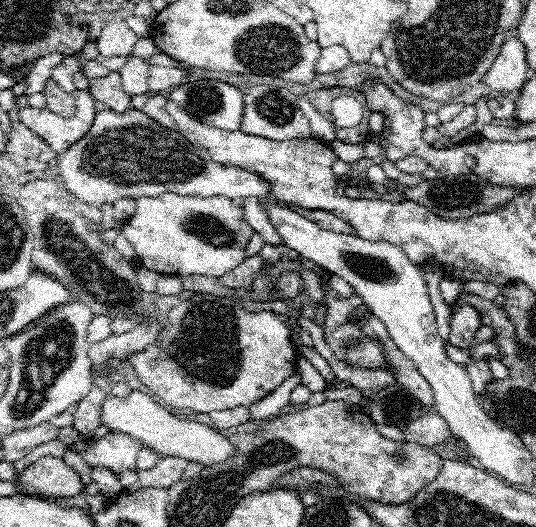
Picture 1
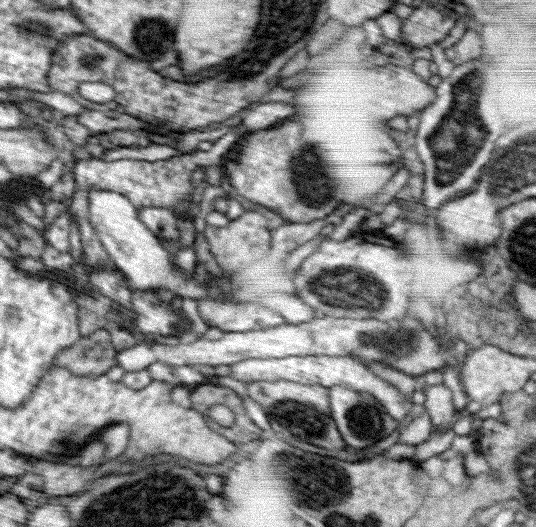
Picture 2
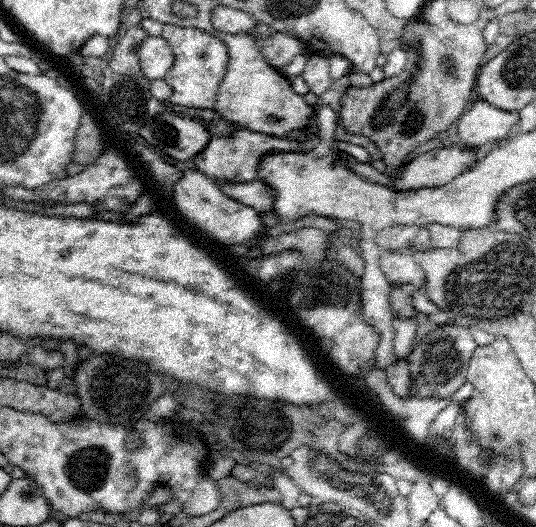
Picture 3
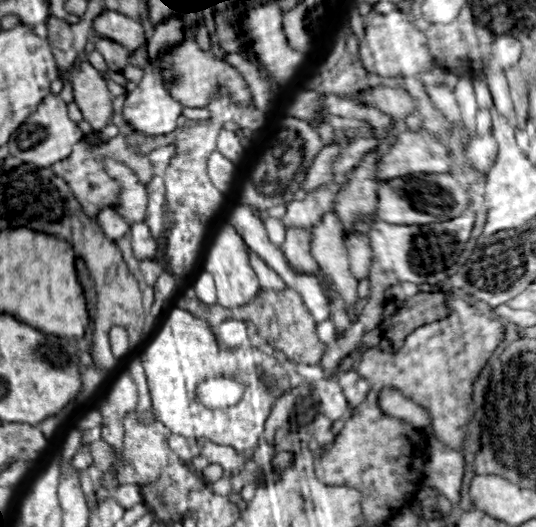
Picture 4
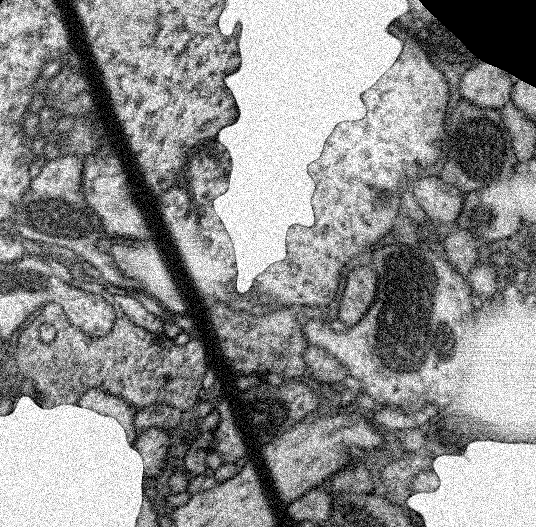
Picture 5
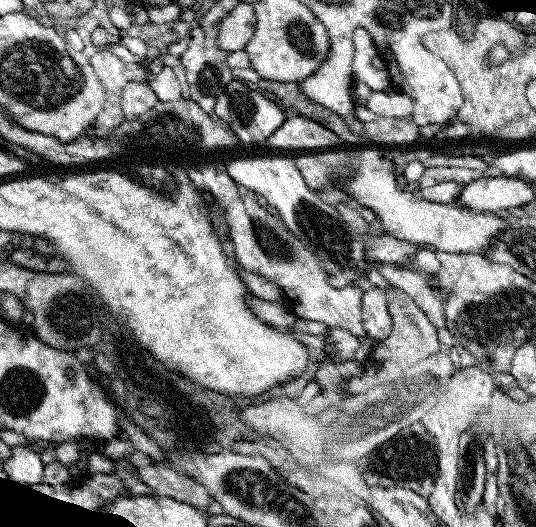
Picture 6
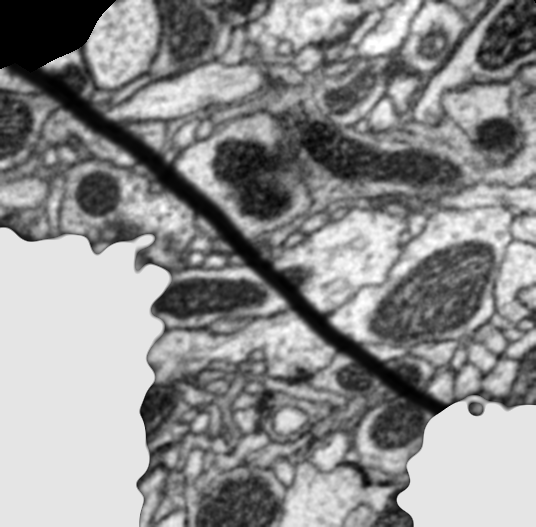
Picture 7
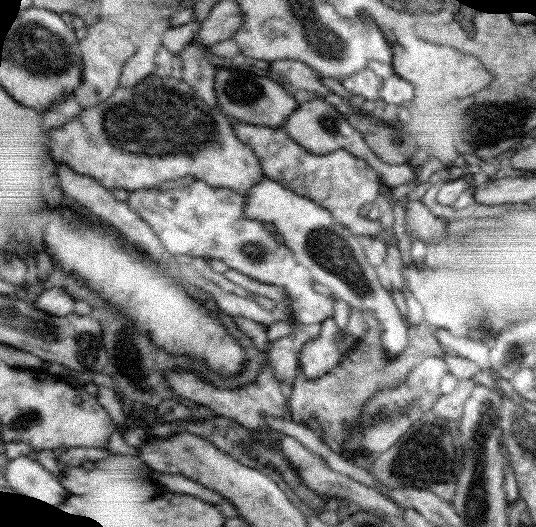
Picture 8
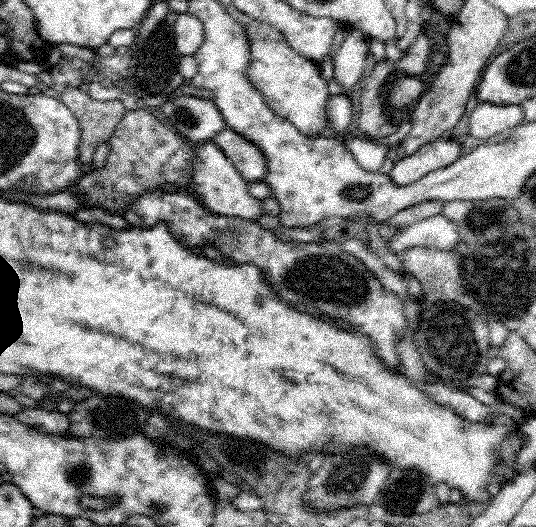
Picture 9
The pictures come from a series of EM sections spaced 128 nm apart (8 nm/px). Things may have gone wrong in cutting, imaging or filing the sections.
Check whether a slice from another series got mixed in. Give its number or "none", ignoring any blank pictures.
5

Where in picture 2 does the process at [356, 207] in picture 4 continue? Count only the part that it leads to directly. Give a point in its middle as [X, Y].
[406, 385]

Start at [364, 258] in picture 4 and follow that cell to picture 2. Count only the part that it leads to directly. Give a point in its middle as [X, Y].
[326, 370]

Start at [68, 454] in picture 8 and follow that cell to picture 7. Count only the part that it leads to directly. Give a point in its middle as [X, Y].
[223, 36]

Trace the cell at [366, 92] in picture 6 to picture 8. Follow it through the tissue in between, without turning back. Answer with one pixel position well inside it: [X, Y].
[365, 84]

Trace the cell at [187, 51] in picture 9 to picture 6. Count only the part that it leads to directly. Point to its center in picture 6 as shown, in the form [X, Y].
[237, 31]

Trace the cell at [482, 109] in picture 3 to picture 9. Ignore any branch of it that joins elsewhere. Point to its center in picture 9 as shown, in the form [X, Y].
[487, 120]

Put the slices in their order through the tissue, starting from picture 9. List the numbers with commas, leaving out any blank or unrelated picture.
9, 3, 6, 8, 7, 1, 2, 4

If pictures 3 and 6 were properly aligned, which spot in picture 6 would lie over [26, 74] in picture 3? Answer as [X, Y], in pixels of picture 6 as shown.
[73, 48]

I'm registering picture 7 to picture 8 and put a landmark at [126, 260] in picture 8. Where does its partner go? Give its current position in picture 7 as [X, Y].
[369, 177]

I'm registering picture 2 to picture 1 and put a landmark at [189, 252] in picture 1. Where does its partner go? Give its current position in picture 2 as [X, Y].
[346, 257]

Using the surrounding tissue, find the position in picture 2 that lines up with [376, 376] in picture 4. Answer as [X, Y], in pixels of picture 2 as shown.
[153, 390]

